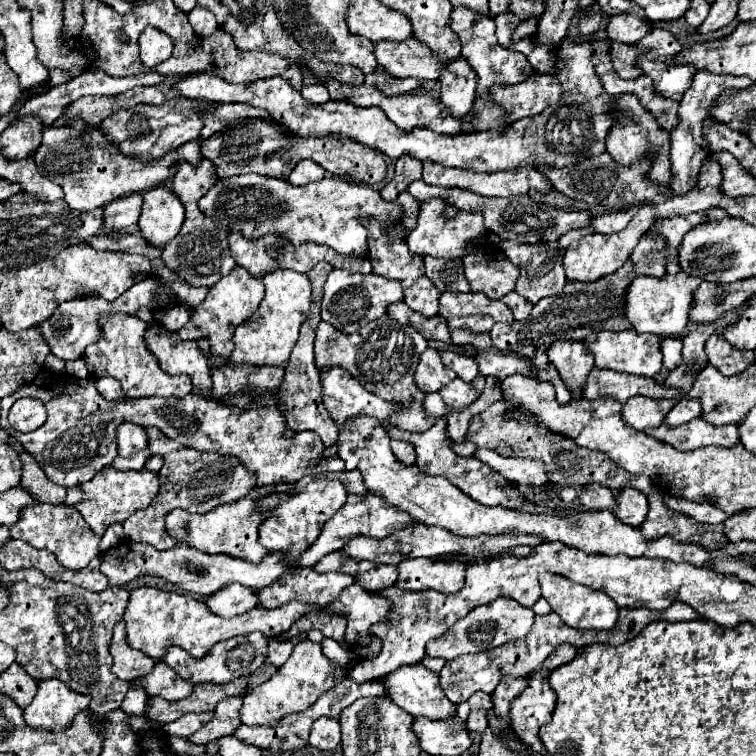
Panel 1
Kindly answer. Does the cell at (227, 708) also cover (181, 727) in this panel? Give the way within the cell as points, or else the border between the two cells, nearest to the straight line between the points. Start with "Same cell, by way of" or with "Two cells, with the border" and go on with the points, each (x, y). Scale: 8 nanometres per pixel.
Two cells, with the border (187, 738), (191, 737), (200, 728), (209, 723), (213, 719), (214, 712)

